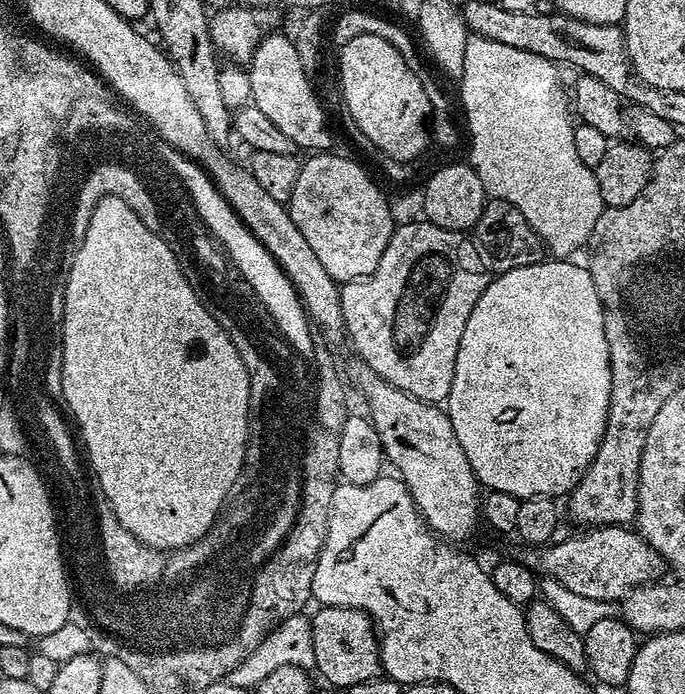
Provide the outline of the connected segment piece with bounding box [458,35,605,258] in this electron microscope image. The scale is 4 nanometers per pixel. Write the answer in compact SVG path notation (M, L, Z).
M469 35L458 84L460 104L468 119L467 159L478 178L482 178L485 193L493 200L513 204L540 235L545 249L553 257L568 258L573 255L571 252L579 248L581 251L587 245L594 222L598 222L605 207L595 171L584 165L582 158L578 158L570 100L564 97L564 88L556 72L559 72L557 65L538 54L530 54L530 50L517 50L514 46L505 46L503 42L490 42L490 38Z

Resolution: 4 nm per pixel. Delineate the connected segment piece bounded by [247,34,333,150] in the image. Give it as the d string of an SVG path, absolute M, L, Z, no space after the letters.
M276 35L265 36L264 41L256 48L256 53L252 55L250 67L247 69L252 91L251 103L262 110L282 130L282 134L286 134L286 138L296 144L297 149L331 149L332 132L324 121L324 108L312 89L310 75L303 69L293 41L288 36Z

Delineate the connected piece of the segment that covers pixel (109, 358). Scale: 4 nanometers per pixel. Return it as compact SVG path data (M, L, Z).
M104 196L98 206L94 206L86 234L72 259L64 287L63 349L61 365L68 372L64 375L65 387L74 406L81 408L88 420L90 446L96 448L96 469L102 474L104 486L110 486L116 494L114 498L120 500L120 516L128 516L128 524L134 526L134 531L162 546L175 546L183 540L199 538L215 513L214 502L224 497L224 488L239 467L242 421L249 416L250 378L230 334L200 301L170 246L147 228L142 218L138 218L138 214L134 214L134 210L130 210L130 206L117 196Z

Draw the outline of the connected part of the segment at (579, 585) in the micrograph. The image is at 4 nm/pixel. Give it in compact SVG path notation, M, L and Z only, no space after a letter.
M609 524L581 532L581 536L557 539L547 546L521 547L518 559L541 577L553 576L566 591L584 600L619 601L633 588L659 581L666 572L663 558L631 527Z

